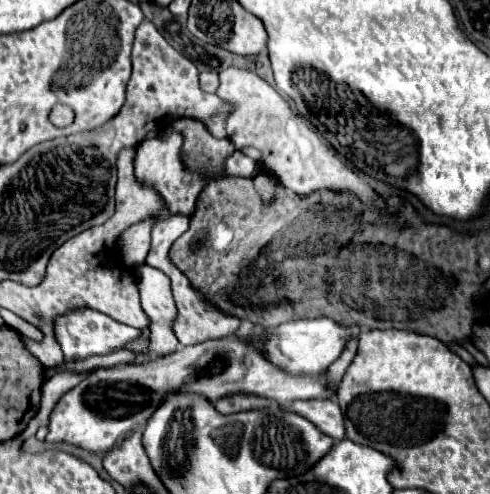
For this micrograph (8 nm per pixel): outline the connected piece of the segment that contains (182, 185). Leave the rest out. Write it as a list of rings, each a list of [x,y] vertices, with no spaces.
[[[171,134],[167,140],[159,140],[159,138],[145,140],[143,144],[139,144],[135,152],[135,178],[139,178],[141,184],[147,184],[159,190],[159,196],[163,198],[163,204],[169,214],[191,216],[195,210],[195,200],[203,190],[203,186],[207,184],[207,178],[183,168],[179,150],[181,150],[181,136],[177,134]]]

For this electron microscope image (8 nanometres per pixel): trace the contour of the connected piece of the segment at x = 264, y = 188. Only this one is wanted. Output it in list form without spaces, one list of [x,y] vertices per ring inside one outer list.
[[[257,174],[253,178],[253,182],[255,182],[255,190],[259,192],[259,196],[261,196],[261,200],[265,204],[269,204],[269,202],[275,200],[275,186],[271,184],[271,180],[265,174]]]

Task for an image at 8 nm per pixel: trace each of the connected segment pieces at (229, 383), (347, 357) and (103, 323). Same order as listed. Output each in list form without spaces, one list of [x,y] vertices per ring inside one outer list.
[[[239,338],[207,340],[195,346],[179,346],[173,354],[155,358],[147,364],[127,364],[123,368],[101,368],[85,378],[77,388],[67,392],[55,406],[49,422],[47,442],[67,442],[87,452],[109,452],[129,436],[133,430],[147,426],[155,408],[175,392],[189,392],[217,402],[233,394],[255,394],[287,404],[293,400],[331,398],[331,390],[325,386],[325,376],[291,376],[279,372],[269,360],[259,354],[255,340],[245,344]]]
[[[347,340],[347,350],[343,350],[343,356],[339,356],[339,360],[327,368],[327,380],[331,380],[331,384],[335,384],[335,390],[341,382],[347,366],[351,364],[355,350],[357,350],[357,340]]]
[[[75,310],[75,312],[69,312],[69,314],[55,320],[55,336],[57,336],[57,342],[61,344],[61,348],[65,352],[65,360],[77,362],[77,360],[85,360],[89,356],[111,354],[111,352],[123,348],[127,342],[139,338],[141,330],[131,328],[127,324],[121,324],[121,322],[101,314],[101,312]]]

